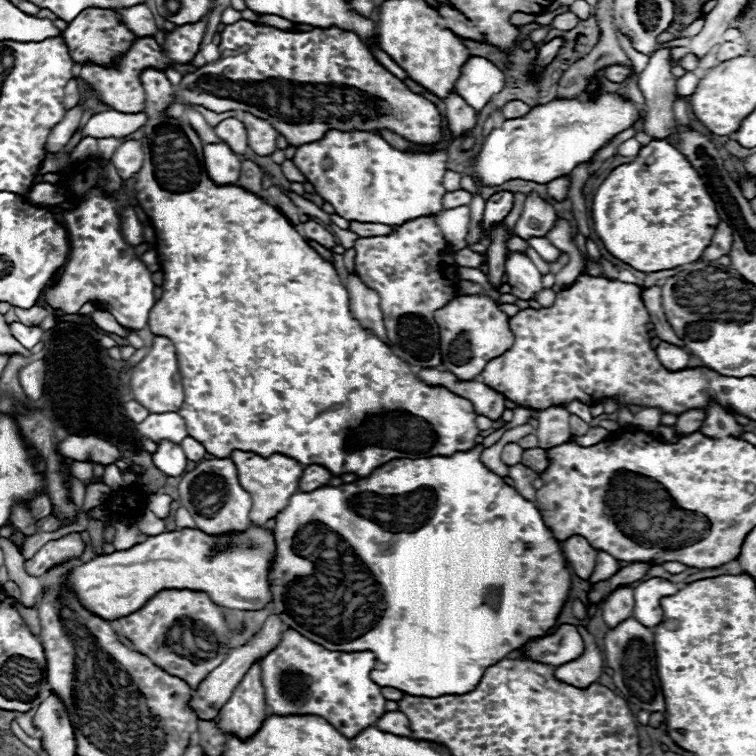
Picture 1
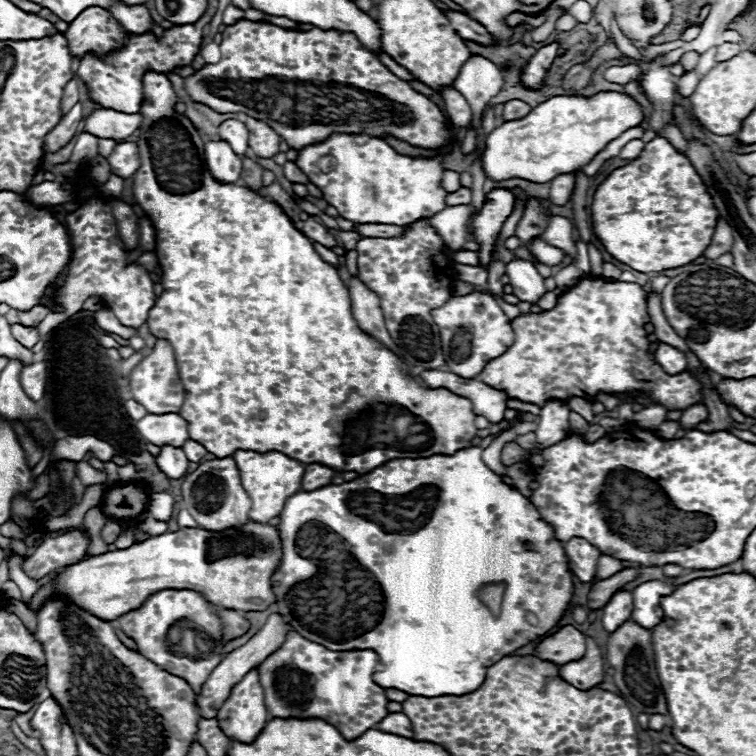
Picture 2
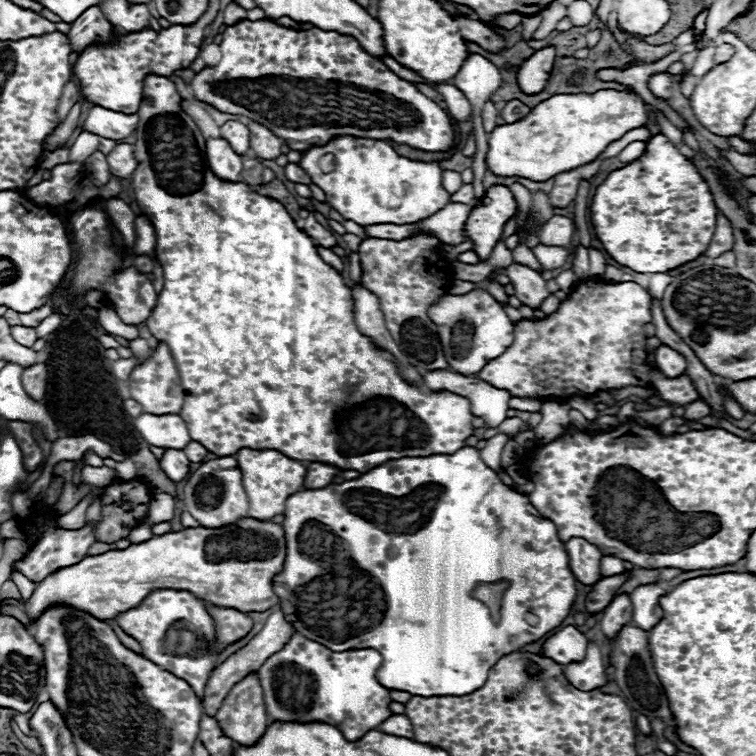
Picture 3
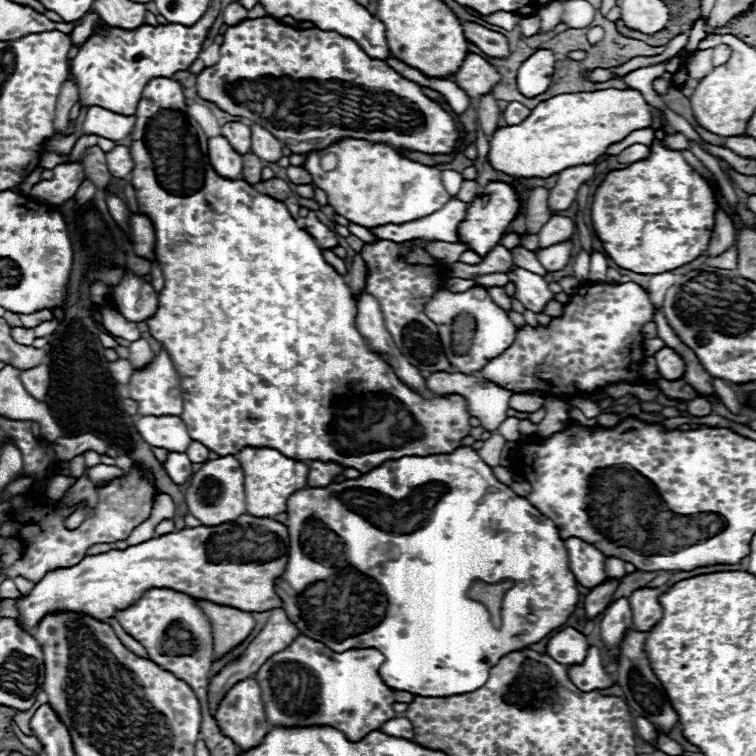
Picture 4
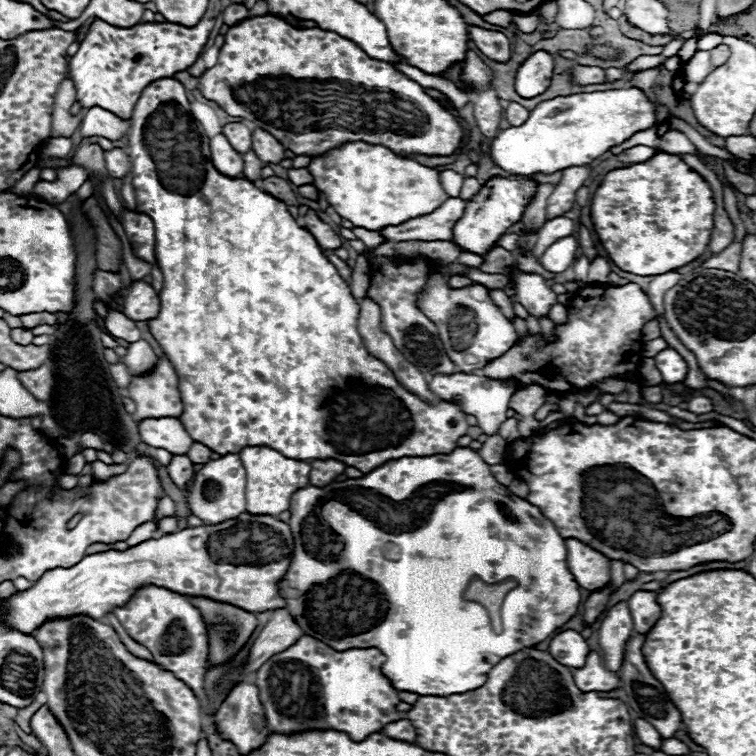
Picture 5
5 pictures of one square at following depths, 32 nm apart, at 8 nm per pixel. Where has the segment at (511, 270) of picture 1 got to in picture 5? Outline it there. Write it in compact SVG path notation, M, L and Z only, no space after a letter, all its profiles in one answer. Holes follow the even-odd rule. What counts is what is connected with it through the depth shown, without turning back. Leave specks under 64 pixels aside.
M522 270L512 272L510 278L516 282L514 300L520 302L530 314L546 316L550 306L556 302L556 294L550 290L546 280L538 274L530 274Z

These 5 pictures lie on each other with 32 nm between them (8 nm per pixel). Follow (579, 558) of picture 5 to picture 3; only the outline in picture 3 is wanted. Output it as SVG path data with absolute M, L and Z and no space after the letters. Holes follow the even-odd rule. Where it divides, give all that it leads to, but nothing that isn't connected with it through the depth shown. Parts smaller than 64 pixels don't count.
M570 538L564 542L570 570L582 584L596 584L600 580L600 558L602 552L586 542L584 538Z

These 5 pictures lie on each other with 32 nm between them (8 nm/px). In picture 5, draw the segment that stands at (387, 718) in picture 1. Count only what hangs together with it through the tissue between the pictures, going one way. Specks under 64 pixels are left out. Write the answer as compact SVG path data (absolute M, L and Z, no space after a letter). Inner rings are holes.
M406 718L386 724L382 732L388 734L390 738L396 738L396 740L406 740L406 742L414 742L416 740L416 730L414 730L412 722L408 722Z

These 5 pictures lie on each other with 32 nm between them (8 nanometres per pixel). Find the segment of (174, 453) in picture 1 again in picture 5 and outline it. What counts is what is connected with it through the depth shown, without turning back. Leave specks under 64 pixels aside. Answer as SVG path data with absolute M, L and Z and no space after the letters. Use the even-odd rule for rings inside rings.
M174 454L170 464L166 466L172 482L178 486L178 488L186 488L186 484L192 482L194 478L194 464L190 462L188 456L178 456Z

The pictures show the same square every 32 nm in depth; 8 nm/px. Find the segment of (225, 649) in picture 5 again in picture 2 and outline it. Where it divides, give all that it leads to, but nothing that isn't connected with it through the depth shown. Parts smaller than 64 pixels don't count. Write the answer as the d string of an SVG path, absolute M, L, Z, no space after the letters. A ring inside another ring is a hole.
M222 610L220 618L224 622L224 636L226 636L226 640L230 640L234 636L242 636L248 630L248 622L242 616L238 616L234 610Z

